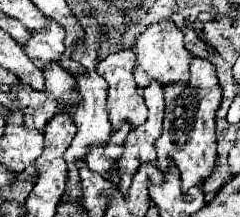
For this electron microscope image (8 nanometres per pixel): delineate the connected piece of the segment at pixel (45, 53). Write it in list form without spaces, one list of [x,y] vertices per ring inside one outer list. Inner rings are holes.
[[[48,18],[46,26],[40,30],[32,30],[28,42],[22,46],[26,56],[42,70],[48,60],[58,60],[64,50],[64,30],[62,26]]]

